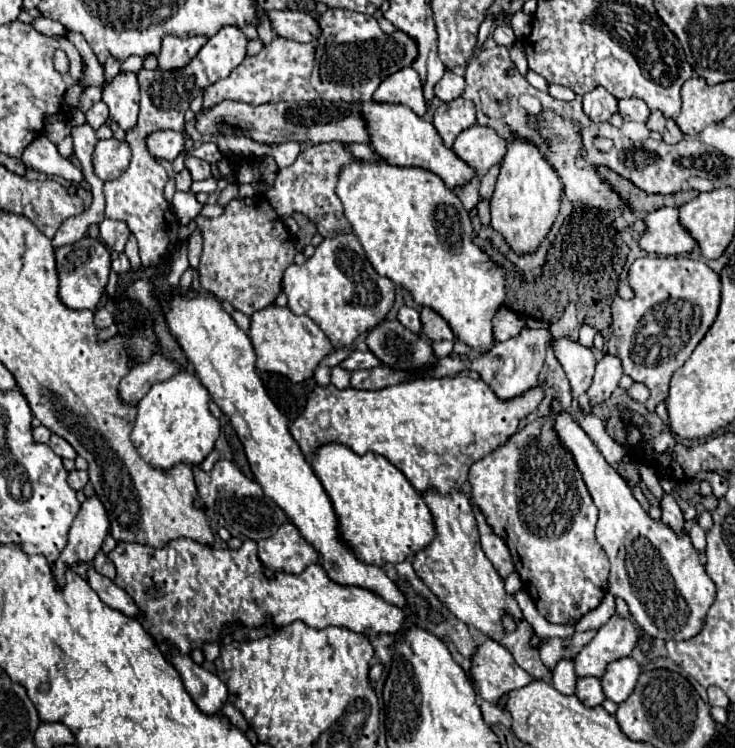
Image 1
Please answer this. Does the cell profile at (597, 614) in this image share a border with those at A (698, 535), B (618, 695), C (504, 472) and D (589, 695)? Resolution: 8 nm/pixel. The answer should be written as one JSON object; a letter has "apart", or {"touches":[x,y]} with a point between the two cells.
{"A":"apart","B":"apart","C":{"touches":[591,610]},"D":"apart"}

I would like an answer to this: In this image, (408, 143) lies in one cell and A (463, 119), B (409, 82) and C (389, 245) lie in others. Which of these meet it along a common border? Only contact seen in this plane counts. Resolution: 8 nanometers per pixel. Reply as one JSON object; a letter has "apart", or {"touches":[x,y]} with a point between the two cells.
{"A":{"touches":[440,136]},"B":{"touches":[401,105]},"C":{"touches":[416,166]}}

